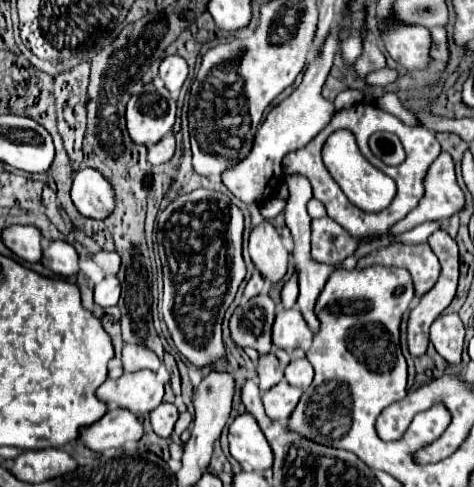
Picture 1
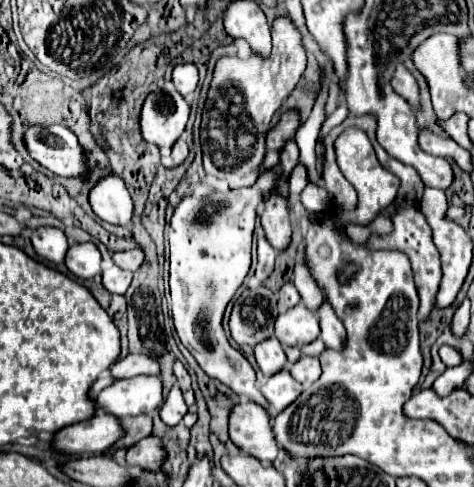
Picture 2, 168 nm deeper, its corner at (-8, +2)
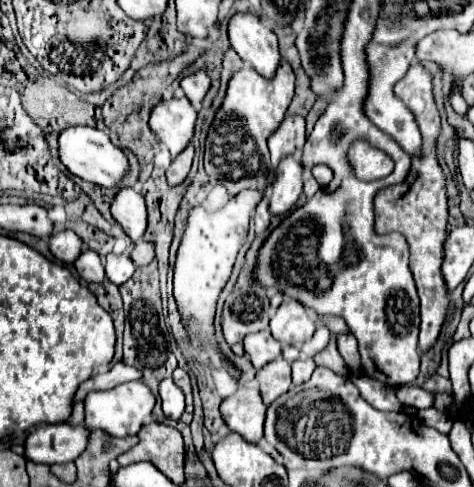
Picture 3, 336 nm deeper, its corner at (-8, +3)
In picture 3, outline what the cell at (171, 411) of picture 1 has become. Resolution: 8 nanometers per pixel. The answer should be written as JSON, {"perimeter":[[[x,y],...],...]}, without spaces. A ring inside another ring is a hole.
{"perimeter":[[[162,379],[158,385],[158,395],[162,399],[162,411],[166,417],[178,421],[184,413],[184,393],[174,385],[172,379]]]}

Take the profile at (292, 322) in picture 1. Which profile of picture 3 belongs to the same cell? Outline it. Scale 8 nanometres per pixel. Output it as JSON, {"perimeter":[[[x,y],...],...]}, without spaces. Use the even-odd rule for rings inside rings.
{"perimeter":[[[284,299],[270,319],[270,331],[282,345],[294,345],[300,349],[314,335],[316,323],[304,305],[294,299]]]}

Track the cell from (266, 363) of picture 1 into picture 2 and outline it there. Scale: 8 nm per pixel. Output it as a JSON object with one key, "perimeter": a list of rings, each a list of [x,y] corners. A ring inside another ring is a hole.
{"perimeter":[[[274,336],[260,342],[260,344],[256,344],[254,354],[256,354],[256,362],[258,362],[262,374],[268,376],[268,378],[274,376],[276,372],[284,370],[286,364],[288,364],[284,350],[282,350],[278,338],[274,338]]]}

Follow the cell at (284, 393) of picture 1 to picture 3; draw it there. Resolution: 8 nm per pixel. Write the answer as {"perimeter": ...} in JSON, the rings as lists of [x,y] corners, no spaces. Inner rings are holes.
{"perimeter":[[[282,357],[268,363],[268,367],[262,367],[258,373],[258,383],[260,383],[260,393],[262,401],[270,405],[278,395],[290,389],[290,363],[284,361]]]}

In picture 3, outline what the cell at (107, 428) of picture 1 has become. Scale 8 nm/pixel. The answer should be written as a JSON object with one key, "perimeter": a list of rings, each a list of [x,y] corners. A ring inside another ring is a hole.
{"perimeter":[[[68,423],[40,425],[24,441],[24,457],[34,463],[54,465],[74,461],[88,441],[86,427],[70,427]]]}

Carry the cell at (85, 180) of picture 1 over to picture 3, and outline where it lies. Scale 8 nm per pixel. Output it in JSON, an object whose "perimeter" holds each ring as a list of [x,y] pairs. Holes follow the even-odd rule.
{"perimeter":[[[122,189],[112,203],[112,215],[134,243],[142,239],[146,231],[146,203],[138,191]]]}

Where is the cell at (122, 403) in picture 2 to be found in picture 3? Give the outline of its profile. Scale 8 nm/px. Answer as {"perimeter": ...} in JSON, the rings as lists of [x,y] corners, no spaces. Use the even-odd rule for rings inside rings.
{"perimeter":[[[142,381],[122,383],[110,391],[88,393],[88,397],[84,399],[84,427],[88,427],[90,431],[102,429],[104,433],[108,433],[112,437],[136,435],[140,431],[140,427],[144,425],[144,421],[150,417],[154,403],[156,403],[154,395]]]}

